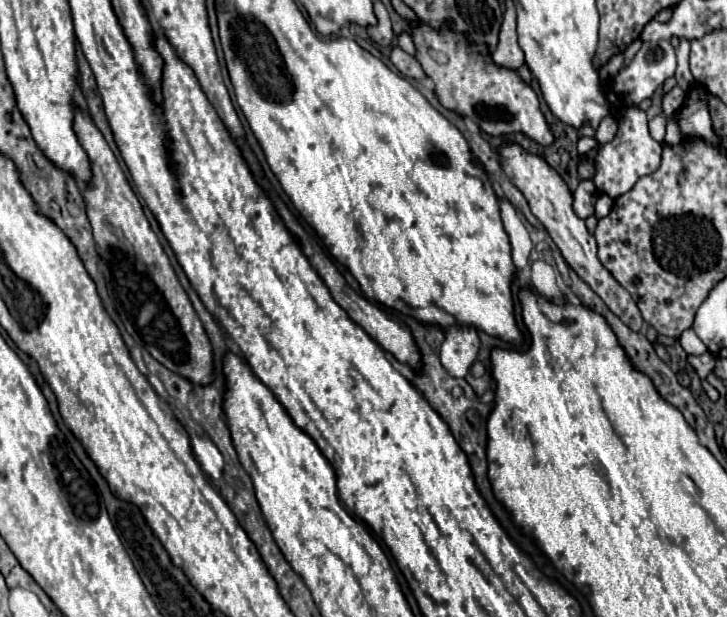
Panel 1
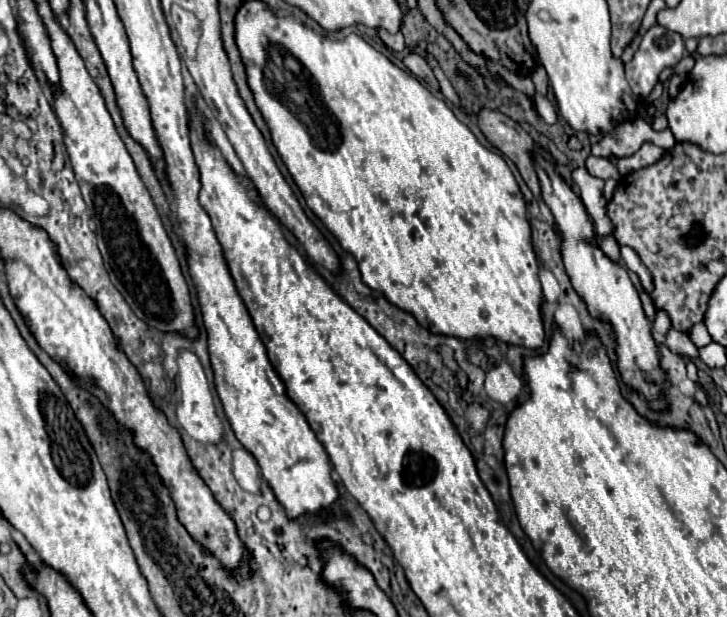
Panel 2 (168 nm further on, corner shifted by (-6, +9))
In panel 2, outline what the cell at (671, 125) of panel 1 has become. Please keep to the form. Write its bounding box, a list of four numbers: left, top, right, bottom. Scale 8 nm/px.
[591,118,675,158]

